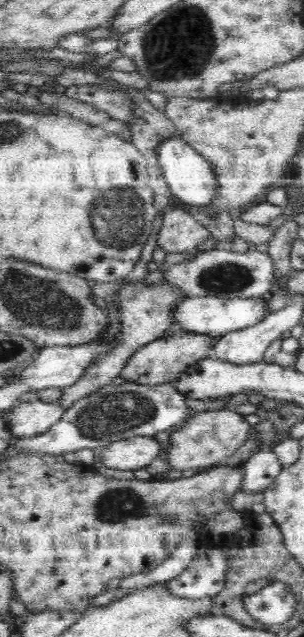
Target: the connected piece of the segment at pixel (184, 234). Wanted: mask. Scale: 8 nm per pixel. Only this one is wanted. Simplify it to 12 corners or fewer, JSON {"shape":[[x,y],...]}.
{"shape":[[184,205],[164,211],[157,245],[187,253],[211,236]]}

